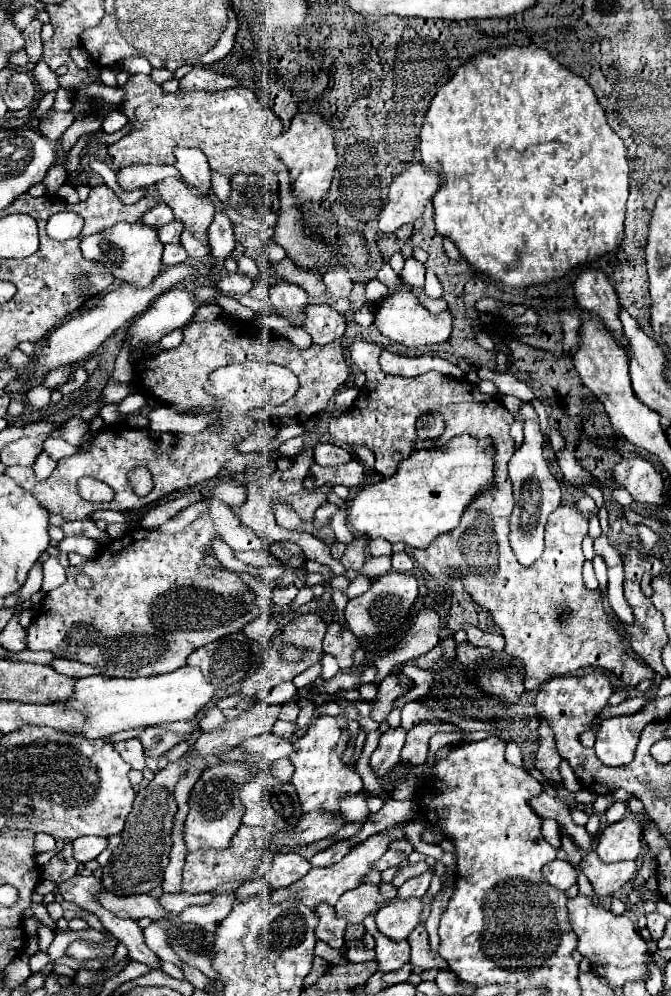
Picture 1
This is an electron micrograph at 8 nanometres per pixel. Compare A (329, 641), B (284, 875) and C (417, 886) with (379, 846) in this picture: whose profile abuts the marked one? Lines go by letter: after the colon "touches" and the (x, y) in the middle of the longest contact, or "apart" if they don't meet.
A: apart
B: touches (292, 883)
C: apart

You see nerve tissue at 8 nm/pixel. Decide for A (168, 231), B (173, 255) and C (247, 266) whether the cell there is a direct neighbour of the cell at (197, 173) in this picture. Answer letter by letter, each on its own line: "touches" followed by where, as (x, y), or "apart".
A: apart
B: apart
C: apart

